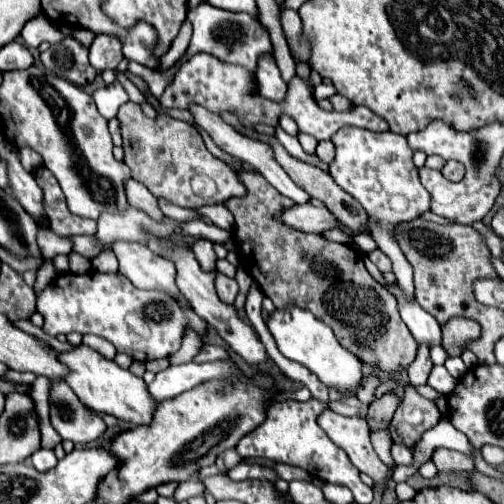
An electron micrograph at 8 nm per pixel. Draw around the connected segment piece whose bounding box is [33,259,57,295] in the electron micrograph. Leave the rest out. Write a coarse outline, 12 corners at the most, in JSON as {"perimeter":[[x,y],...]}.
{"perimeter":[[47,259],[37,271],[33,285],[35,295],[41,293],[57,277],[53,261]]}

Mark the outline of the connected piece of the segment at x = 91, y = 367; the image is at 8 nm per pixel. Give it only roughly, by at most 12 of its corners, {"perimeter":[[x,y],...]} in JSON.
{"perimeter":[[87,345],[59,353],[83,405],[151,421],[145,381]]}

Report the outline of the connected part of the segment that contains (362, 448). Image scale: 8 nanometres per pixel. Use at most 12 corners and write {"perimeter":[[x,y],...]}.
{"perimeter":[[323,411],[319,425],[375,483],[389,477],[363,417]]}

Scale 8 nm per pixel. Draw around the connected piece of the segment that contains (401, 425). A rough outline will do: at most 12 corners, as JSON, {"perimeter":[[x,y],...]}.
{"perimeter":[[407,387],[389,431],[395,443],[413,447],[441,413]]}

